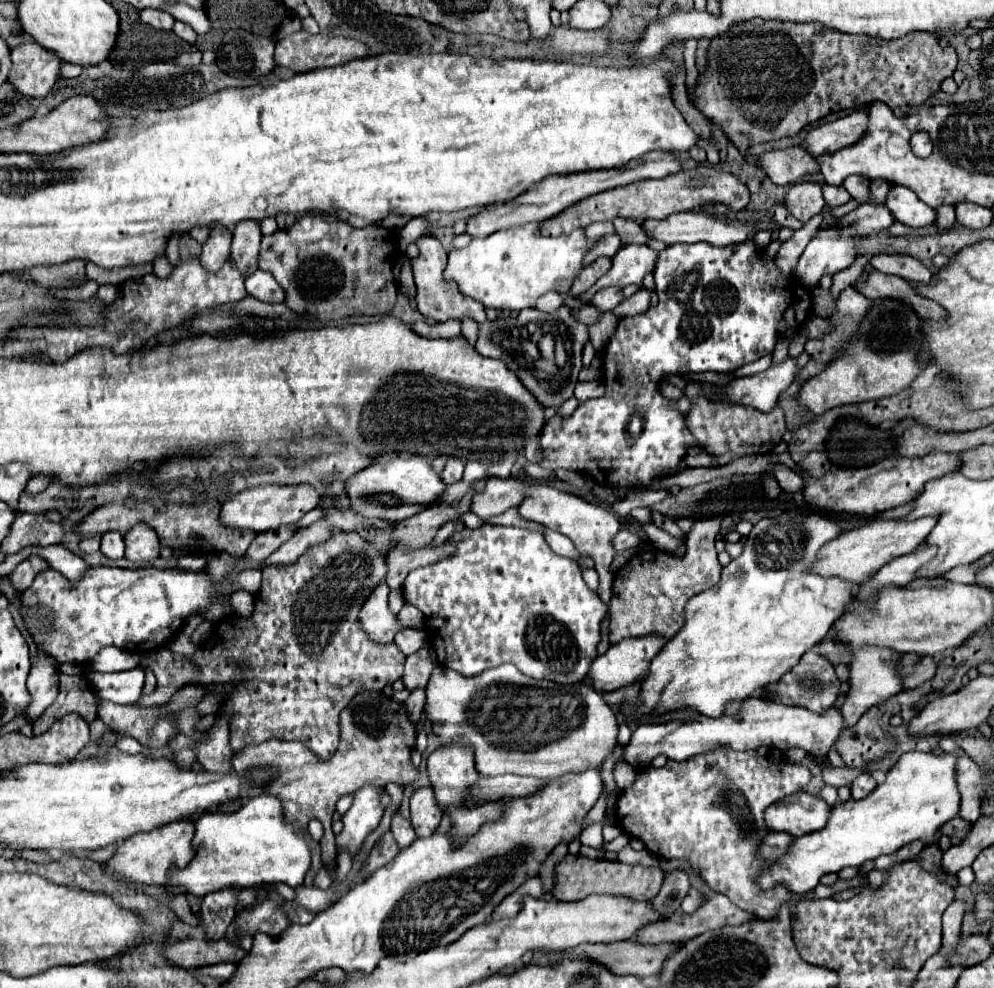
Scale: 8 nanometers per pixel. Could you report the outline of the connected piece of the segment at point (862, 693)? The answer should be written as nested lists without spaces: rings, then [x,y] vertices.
[[[863,647],[863,649],[855,649],[853,651],[853,661],[849,667],[851,673],[851,691],[841,707],[841,715],[843,715],[843,727],[849,729],[857,723],[857,719],[873,705],[877,705],[883,699],[889,699],[893,695],[897,695],[903,687],[901,687],[901,677],[897,675],[897,667],[893,667],[893,657],[895,653],[889,649],[877,649],[877,647]]]

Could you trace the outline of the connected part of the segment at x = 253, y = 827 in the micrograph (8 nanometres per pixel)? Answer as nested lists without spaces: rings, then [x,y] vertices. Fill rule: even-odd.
[[[261,793],[257,797],[249,797],[243,801],[239,811],[233,813],[219,813],[219,811],[205,811],[201,817],[195,819],[195,837],[193,837],[193,849],[197,855],[193,855],[191,863],[185,869],[173,867],[169,871],[169,879],[165,883],[167,895],[195,895],[205,897],[213,891],[221,889],[249,889],[257,887],[261,883],[277,885],[287,883],[289,887],[297,887],[303,883],[303,877],[311,865],[311,847],[309,847],[309,833],[299,831],[293,825],[287,825],[283,819],[281,803],[277,797]]]

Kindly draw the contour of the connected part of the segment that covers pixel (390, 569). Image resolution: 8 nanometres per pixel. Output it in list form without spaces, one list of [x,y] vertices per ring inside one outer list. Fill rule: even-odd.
[[[445,543],[441,547],[423,547],[417,551],[403,551],[403,549],[391,549],[385,555],[385,563],[387,563],[387,585],[391,589],[401,589],[405,577],[409,575],[409,571],[421,567],[421,565],[429,565],[437,559],[443,559],[451,553],[451,545]]]

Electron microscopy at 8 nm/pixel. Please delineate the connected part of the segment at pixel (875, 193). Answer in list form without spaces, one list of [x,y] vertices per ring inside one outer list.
[[[873,179],[871,181],[871,197],[873,199],[869,203],[883,205],[890,187],[891,184],[889,185],[889,182],[885,181],[885,179]]]

